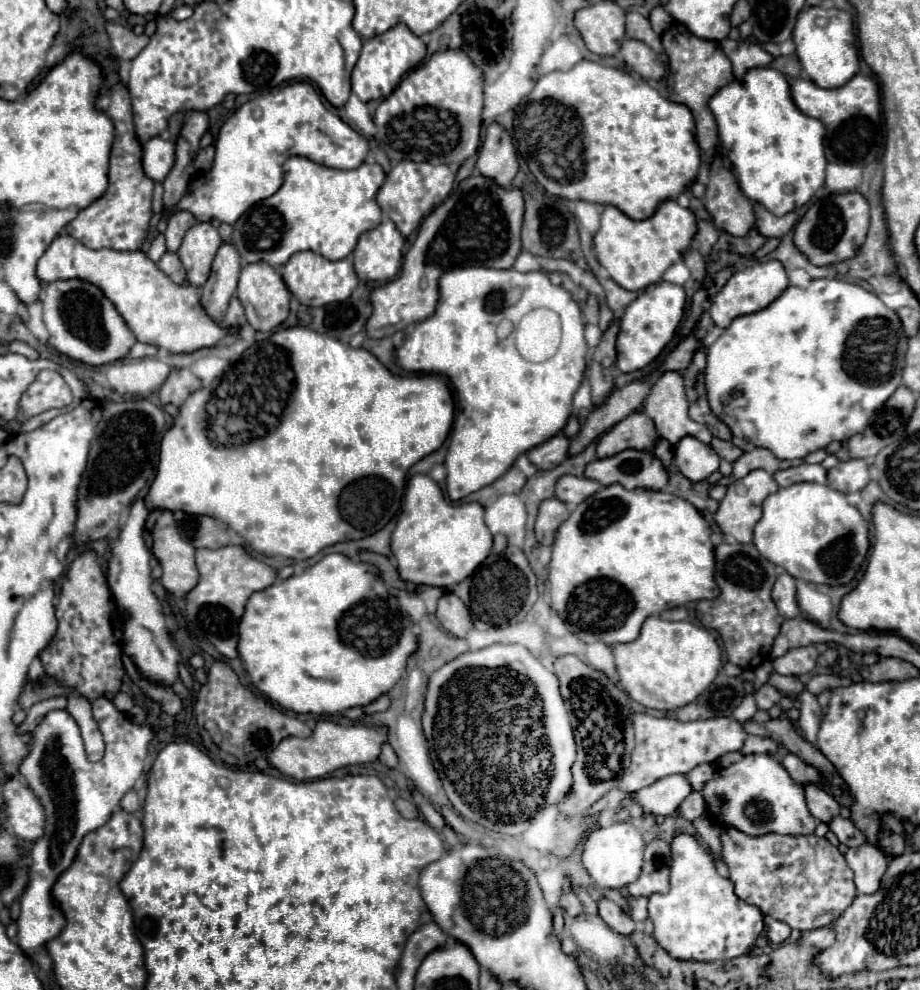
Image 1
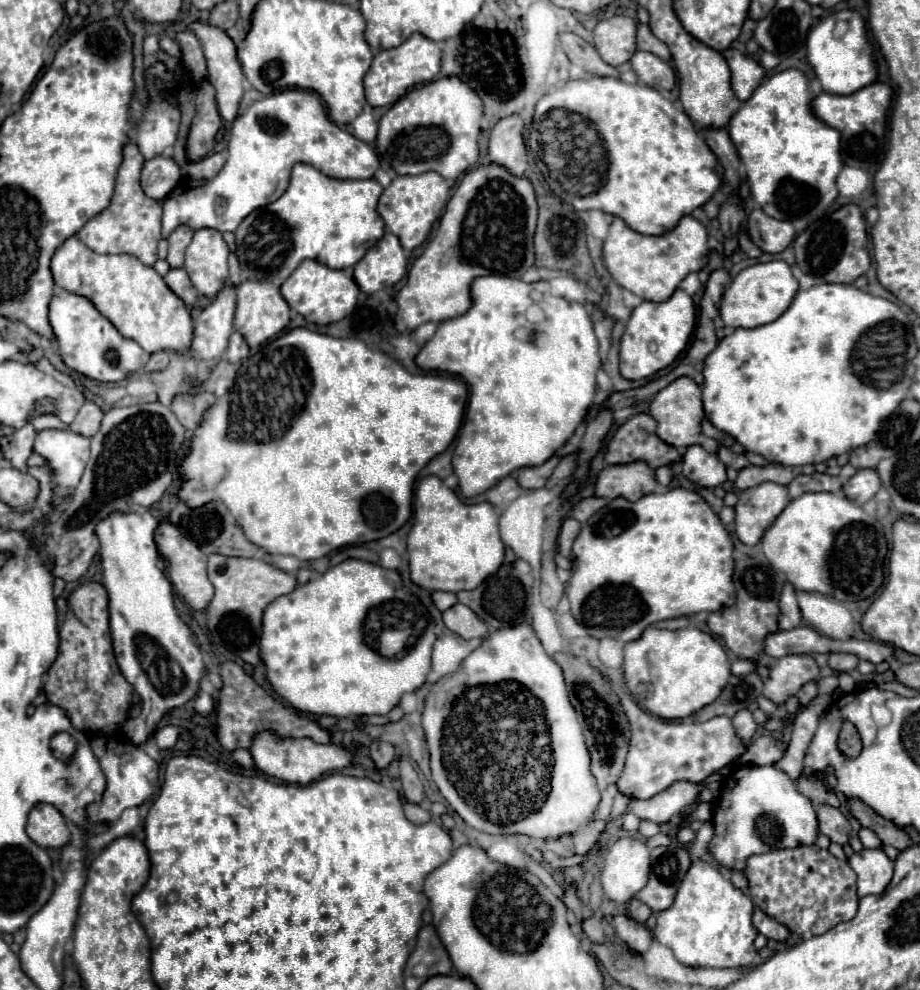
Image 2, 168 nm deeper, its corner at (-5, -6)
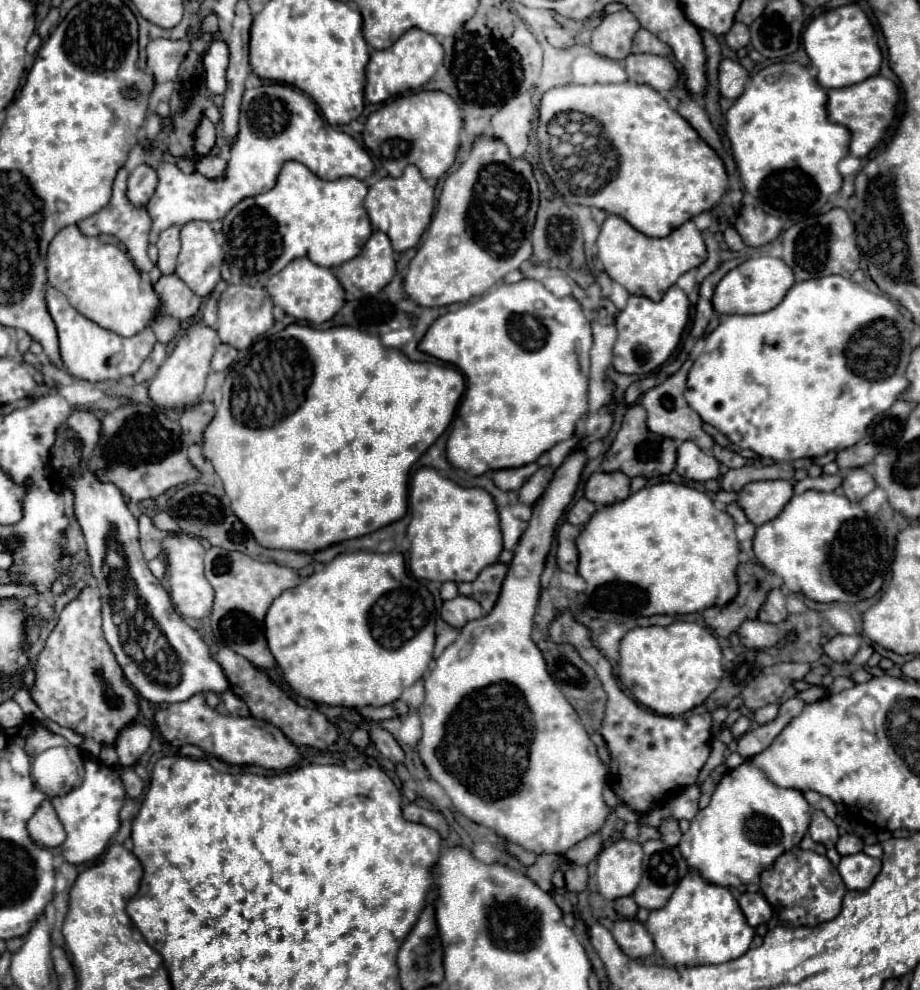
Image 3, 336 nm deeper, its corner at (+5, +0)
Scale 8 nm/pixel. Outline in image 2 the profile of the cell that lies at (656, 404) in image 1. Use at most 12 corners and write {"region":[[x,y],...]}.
{"region":[[687,376],[657,392],[649,414],[675,448],[719,444],[701,432],[701,388]]}

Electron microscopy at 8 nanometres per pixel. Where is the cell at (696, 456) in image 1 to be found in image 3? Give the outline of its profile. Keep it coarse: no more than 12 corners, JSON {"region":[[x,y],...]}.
{"region":[[695,442],[679,444],[675,472],[707,482],[719,476],[719,462]]}

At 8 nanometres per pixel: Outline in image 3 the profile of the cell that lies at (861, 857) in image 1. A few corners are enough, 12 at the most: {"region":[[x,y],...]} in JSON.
{"region":[[843,856],[837,870],[849,890],[867,890],[881,860]]}

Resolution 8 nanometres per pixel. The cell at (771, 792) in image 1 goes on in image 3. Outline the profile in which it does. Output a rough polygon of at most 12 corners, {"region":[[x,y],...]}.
{"region":[[753,762],[723,776],[679,848],[711,884],[759,882],[805,836],[803,792]]}

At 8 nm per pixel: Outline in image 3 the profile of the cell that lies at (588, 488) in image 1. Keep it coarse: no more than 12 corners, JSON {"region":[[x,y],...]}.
{"region":[[581,498],[567,512],[571,524],[583,526],[595,510],[591,500]]}

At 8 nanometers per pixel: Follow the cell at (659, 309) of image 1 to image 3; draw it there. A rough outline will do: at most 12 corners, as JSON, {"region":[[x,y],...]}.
{"region":[[685,292],[629,296],[615,322],[613,368],[655,372],[689,318]]}

